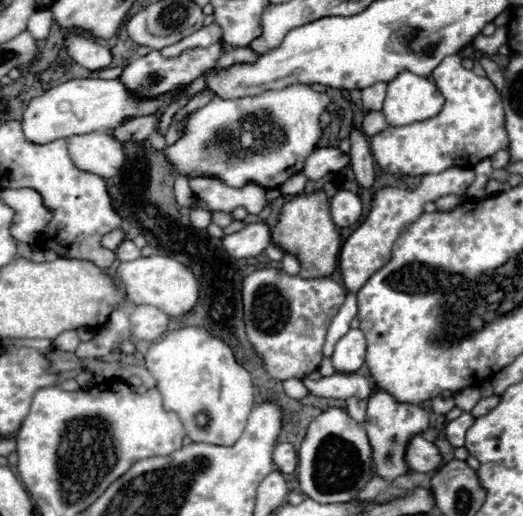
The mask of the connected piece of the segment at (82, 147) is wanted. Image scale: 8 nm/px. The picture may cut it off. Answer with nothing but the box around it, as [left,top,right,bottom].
[68,132,126,178]

